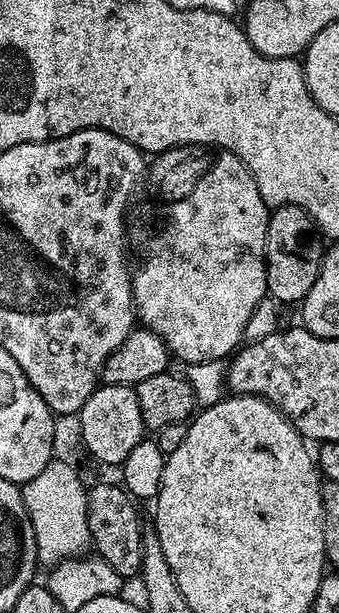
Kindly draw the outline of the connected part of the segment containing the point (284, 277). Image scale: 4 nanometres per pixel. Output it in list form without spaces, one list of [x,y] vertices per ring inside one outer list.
[[[275,206],[270,210],[266,233],[266,293],[279,304],[300,304],[308,296],[320,272],[323,235],[308,212],[299,206]]]

